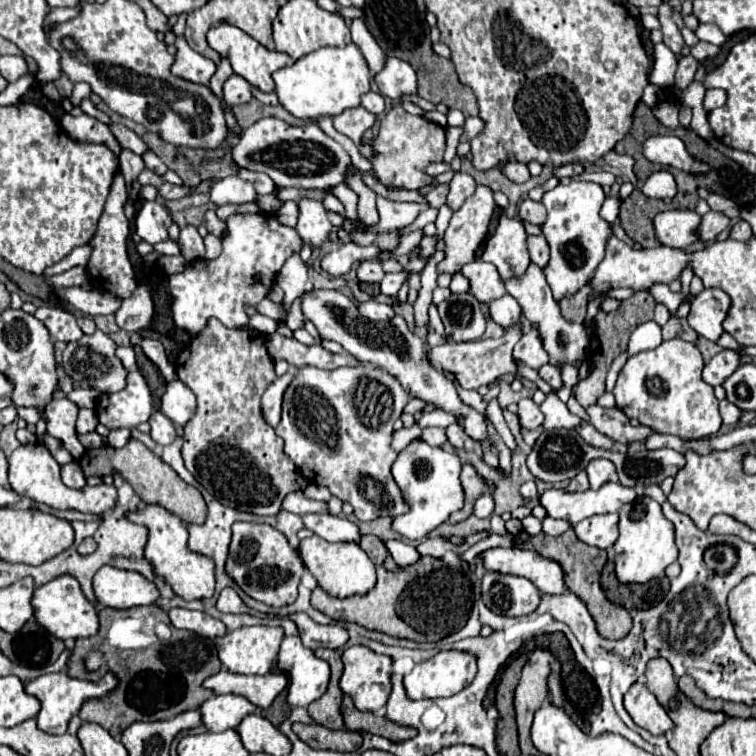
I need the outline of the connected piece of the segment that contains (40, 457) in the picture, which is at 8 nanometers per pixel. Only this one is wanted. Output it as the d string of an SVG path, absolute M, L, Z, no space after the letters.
M35 442L35 444L25 444L19 446L11 456L9 456L9 484L19 496L29 496L35 502L47 504L55 510L79 510L85 514L105 514L115 508L117 504L117 490L115 486L85 486L81 490L71 490L61 482L59 476L59 464L51 456L45 444Z

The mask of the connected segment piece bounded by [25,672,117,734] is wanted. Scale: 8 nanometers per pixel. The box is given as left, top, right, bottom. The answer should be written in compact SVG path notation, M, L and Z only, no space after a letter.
M59 672L59 674L43 674L35 680L31 680L29 684L25 684L25 692L35 696L41 702L41 710L37 714L37 728L47 734L65 734L67 722L71 720L71 716L75 716L79 712L79 708L85 700L103 698L115 686L117 686L117 678L113 674L105 674L99 682L87 682L87 680L69 678L65 672Z

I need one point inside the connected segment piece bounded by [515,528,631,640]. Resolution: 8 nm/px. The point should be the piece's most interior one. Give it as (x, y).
(582, 564)

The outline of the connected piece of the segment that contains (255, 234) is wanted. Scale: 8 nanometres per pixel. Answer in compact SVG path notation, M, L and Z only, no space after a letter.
M235 214L227 220L227 232L223 236L223 254L215 260L195 260L189 262L187 268L179 274L169 276L169 292L173 298L171 310L173 320L179 328L187 330L191 336L197 336L211 318L217 318L225 328L247 328L247 306L257 306L273 288L277 272L285 264L285 260L301 250L301 238L293 228L281 226L271 214Z

